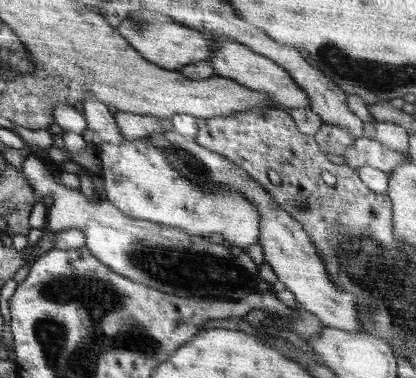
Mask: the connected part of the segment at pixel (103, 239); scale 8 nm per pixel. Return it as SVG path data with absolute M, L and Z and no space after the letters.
M31 152L25 155L25 162L21 166L21 173L34 189L37 196L50 195L54 202L47 208L47 228L51 232L77 229L85 234L85 247L101 263L110 267L115 273L142 283L151 289L162 291L167 295L183 295L191 299L209 299L217 302L238 302L256 291L258 283L263 281L259 277L258 265L246 254L246 250L227 249L221 244L209 242L207 237L187 235L177 227L167 227L151 223L144 219L137 219L125 215L109 200L91 201L80 190L67 188L58 177L49 174L46 165Z

